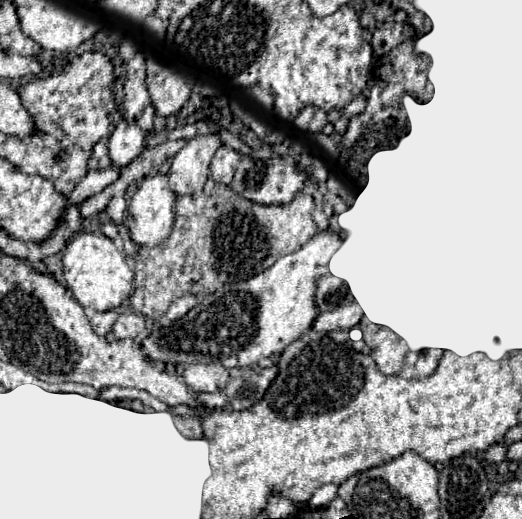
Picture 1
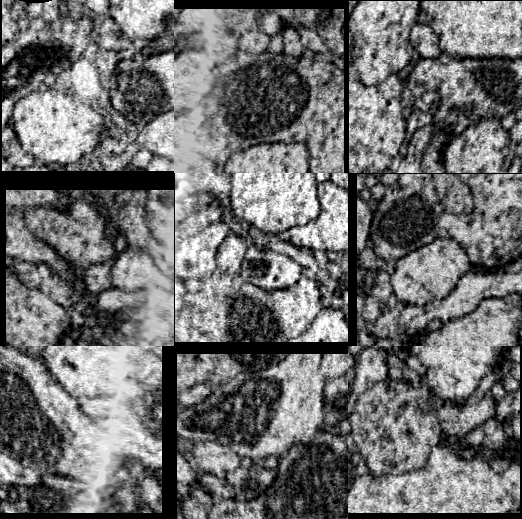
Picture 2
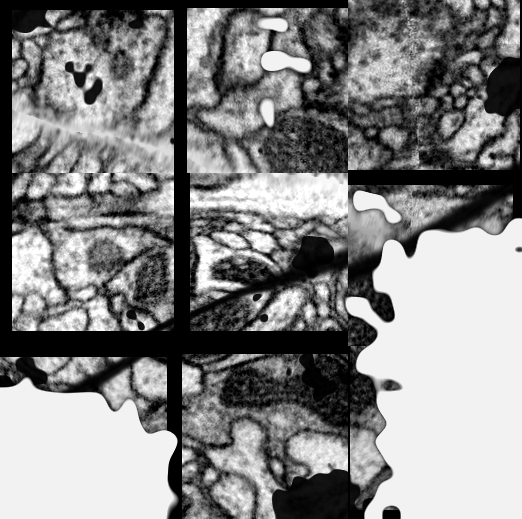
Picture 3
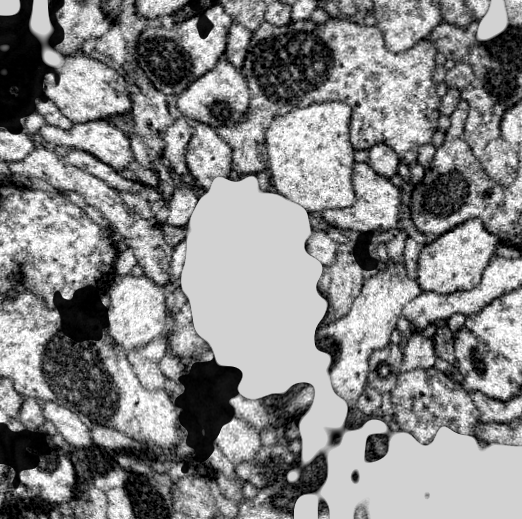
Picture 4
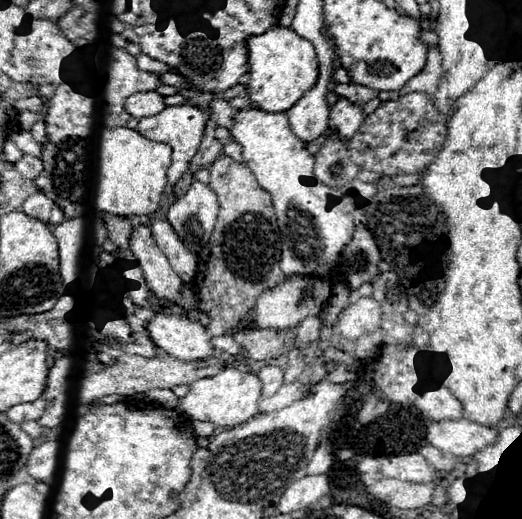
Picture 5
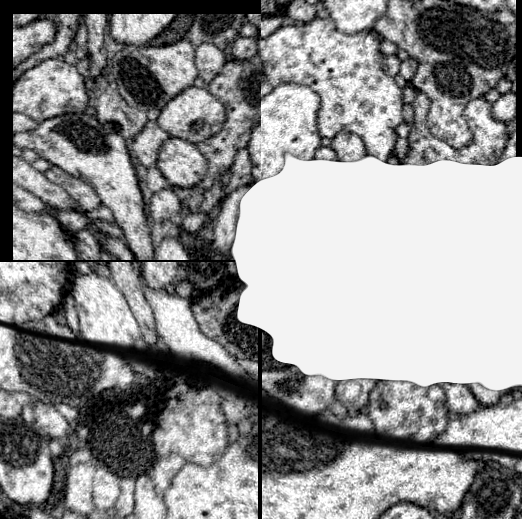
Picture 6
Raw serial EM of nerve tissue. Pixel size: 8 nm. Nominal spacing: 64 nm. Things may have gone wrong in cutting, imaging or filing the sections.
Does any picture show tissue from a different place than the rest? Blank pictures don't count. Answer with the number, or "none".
3

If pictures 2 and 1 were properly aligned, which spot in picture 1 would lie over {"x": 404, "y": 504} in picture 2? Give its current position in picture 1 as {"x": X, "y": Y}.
{"x": 413, "y": 411}

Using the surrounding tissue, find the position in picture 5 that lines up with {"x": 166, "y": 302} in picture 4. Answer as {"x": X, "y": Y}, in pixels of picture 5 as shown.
{"x": 233, "y": 369}

